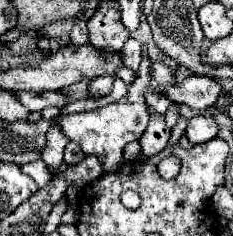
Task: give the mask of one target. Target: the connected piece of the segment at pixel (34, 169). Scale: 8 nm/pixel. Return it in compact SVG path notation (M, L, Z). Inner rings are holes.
M37 159L33 163L25 163L25 165L19 165L19 169L29 175L39 187L45 187L45 183L51 181L51 175L47 171L47 165L43 163L43 159Z

